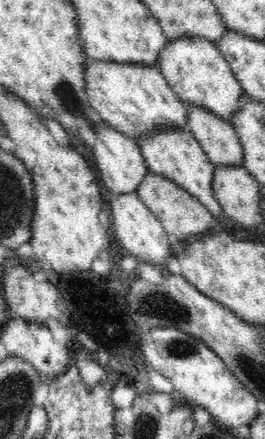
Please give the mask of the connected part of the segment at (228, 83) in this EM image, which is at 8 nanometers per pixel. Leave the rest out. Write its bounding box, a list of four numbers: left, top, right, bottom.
[157,36,247,122]

